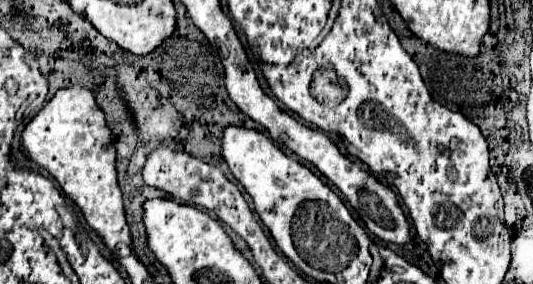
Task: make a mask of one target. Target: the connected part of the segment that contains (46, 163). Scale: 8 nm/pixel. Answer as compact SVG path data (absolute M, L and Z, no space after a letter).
M63 88L43 106L43 110L25 126L21 132L21 150L27 160L35 162L39 168L47 170L63 188L63 192L79 206L91 230L103 240L103 244L113 250L117 242L123 242L123 198L117 186L117 172L115 172L115 146L111 140L111 132L105 124L105 116L95 102L95 96L87 88Z

